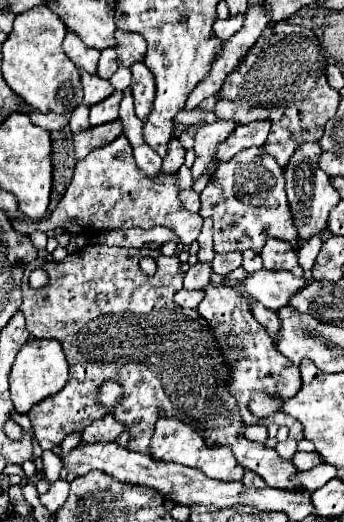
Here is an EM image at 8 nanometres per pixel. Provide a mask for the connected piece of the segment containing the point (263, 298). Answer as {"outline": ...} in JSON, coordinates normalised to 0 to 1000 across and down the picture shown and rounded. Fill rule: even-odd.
{"outline":[[[756,517],[744,525],[727,525],[703,552],[721,559],[733,575],[762,579],[785,594],[808,594],[820,586],[837,586],[843,571],[878,556],[895,544],[890,533],[860,533],[855,525],[831,517]]]}

